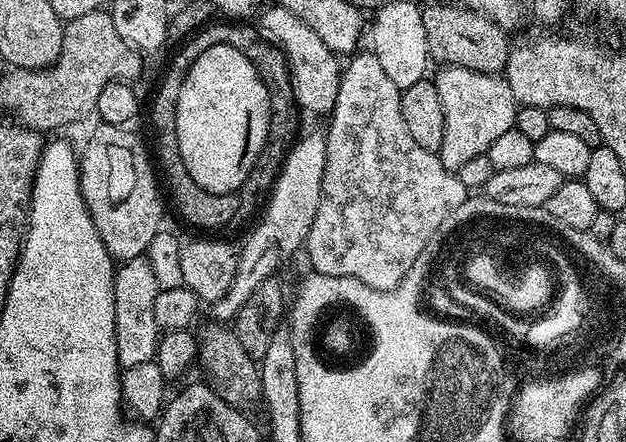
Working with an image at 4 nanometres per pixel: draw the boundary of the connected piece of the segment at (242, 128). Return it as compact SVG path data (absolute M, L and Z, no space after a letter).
M210 46L190 66L178 95L176 141L190 178L210 194L241 191L268 137L268 91L250 58L234 46Z

